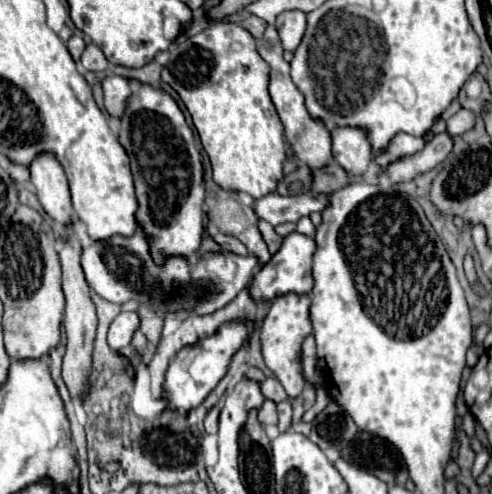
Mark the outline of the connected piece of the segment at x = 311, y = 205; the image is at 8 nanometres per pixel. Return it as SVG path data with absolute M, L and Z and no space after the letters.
M266 194L264 198L256 200L256 214L270 222L272 226L284 222L298 222L298 218L308 216L312 212L322 212L330 206L328 196L314 196L314 194L300 194L300 196L280 196L280 194Z

